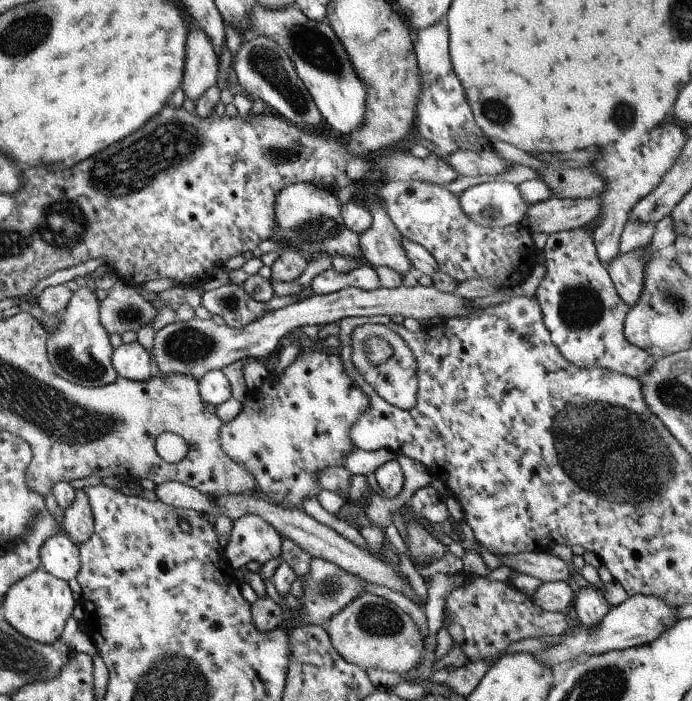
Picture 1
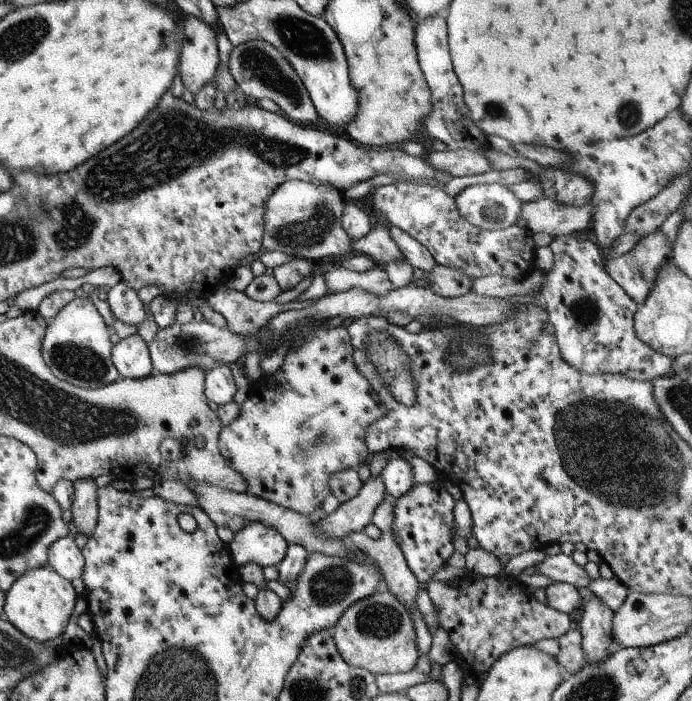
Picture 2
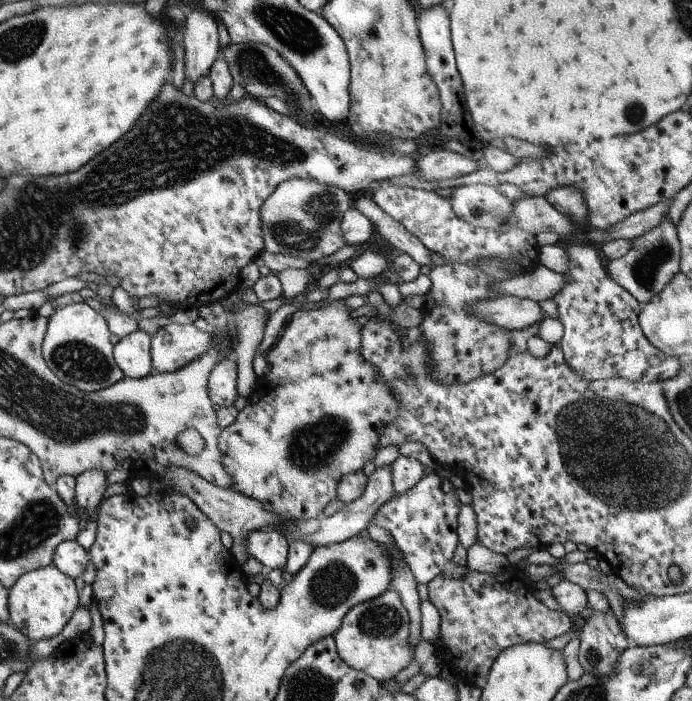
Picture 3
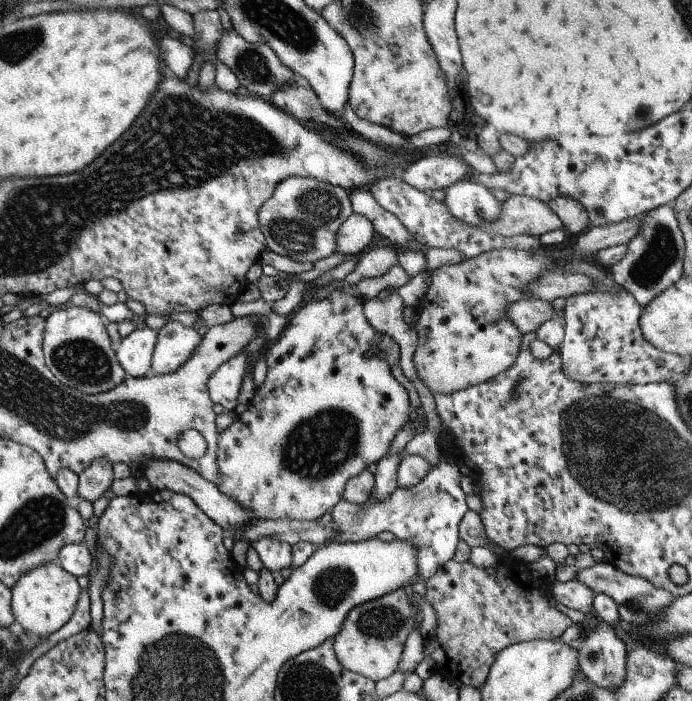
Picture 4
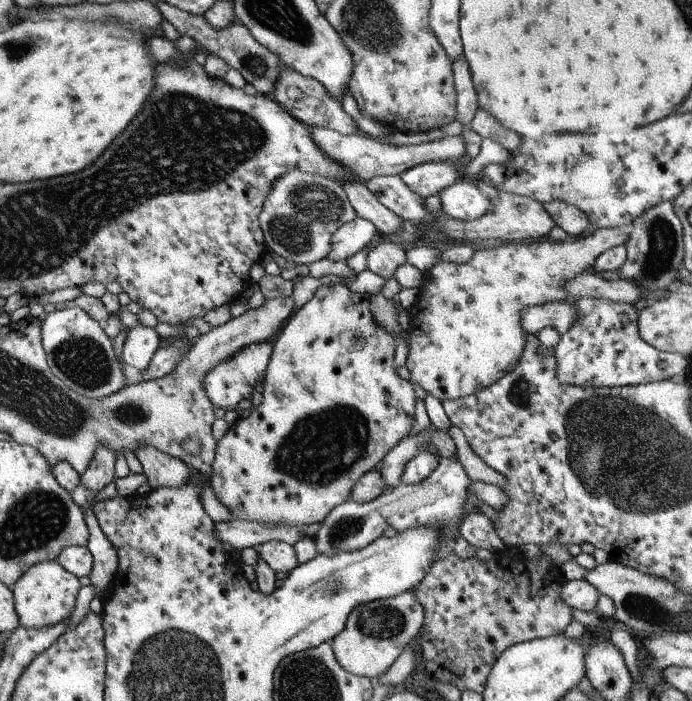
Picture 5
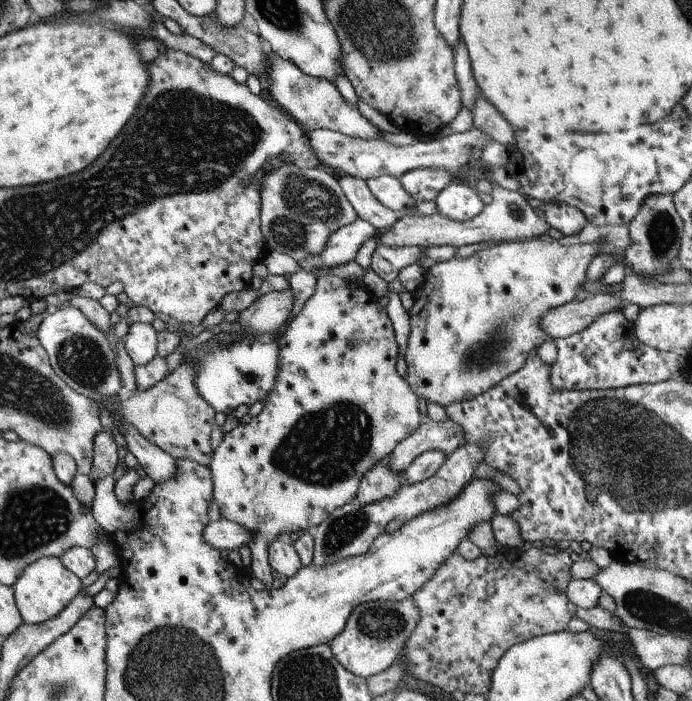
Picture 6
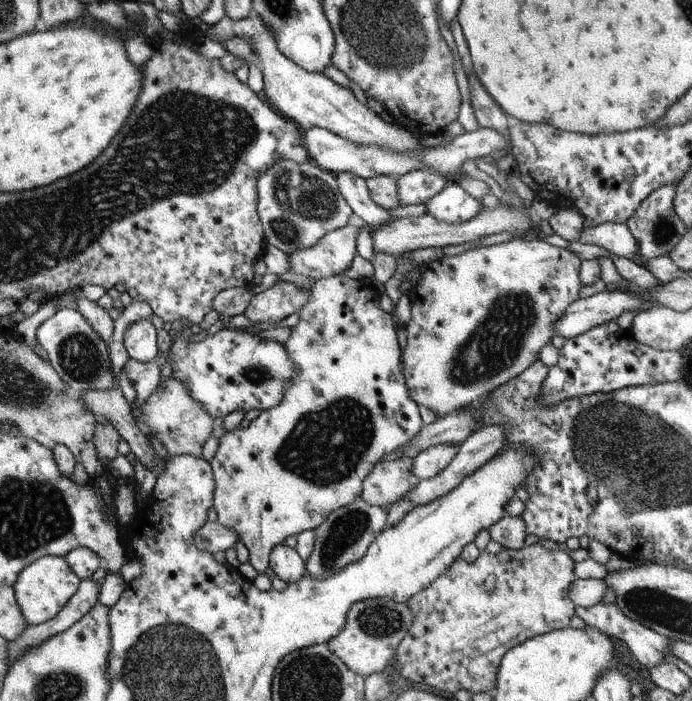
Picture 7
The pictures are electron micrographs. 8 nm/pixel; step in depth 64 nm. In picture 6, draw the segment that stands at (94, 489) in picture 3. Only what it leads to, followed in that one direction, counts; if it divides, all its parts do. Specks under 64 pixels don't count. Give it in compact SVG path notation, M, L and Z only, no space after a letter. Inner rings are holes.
M104 429L94 435L92 464L88 476L92 483L103 476L112 474L119 461L117 459L117 444L115 444L110 431L111 429Z

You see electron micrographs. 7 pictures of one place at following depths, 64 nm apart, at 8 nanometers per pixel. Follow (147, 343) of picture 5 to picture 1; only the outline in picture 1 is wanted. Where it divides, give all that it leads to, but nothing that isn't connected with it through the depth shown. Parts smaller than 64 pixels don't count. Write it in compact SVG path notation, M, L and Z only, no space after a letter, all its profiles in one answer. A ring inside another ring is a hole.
M137 342L121 343L113 348L111 364L119 377L135 382L149 380L153 373L151 355Z

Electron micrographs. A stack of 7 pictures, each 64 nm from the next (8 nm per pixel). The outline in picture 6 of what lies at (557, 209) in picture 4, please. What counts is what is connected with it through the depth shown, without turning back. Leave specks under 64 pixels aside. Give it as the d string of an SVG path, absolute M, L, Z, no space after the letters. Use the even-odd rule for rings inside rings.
M535 202L533 204L551 228L563 234L563 237L576 235L587 223L587 219L577 208L561 203Z

